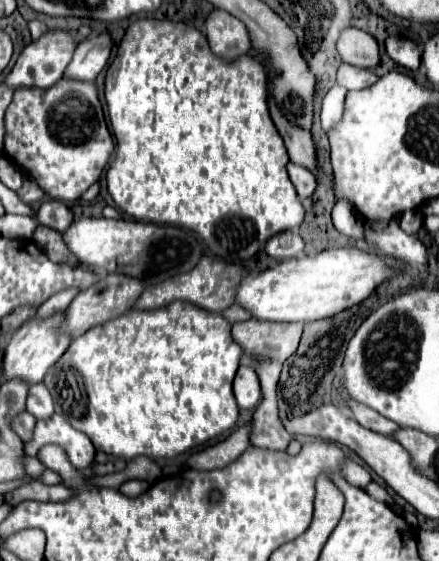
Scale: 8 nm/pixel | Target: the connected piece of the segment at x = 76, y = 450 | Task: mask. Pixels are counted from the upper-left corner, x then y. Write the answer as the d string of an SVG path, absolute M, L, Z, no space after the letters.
M53 414L51 418L37 422L33 440L25 444L25 452L27 456L35 458L39 450L47 444L59 444L65 450L69 462L77 470L91 466L95 456L95 448L87 438L87 434L83 434L81 430L75 430L71 422L67 422L67 418L63 418L61 414Z

